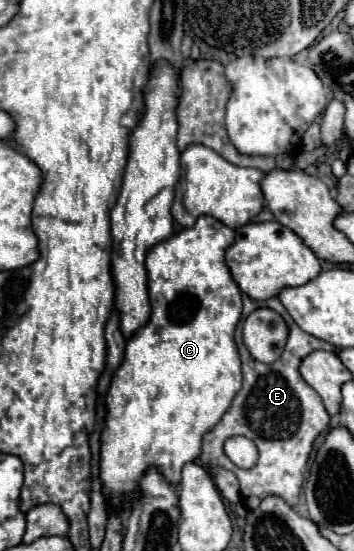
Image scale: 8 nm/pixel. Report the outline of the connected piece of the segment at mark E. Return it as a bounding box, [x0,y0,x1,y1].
[200,294,334,510]

